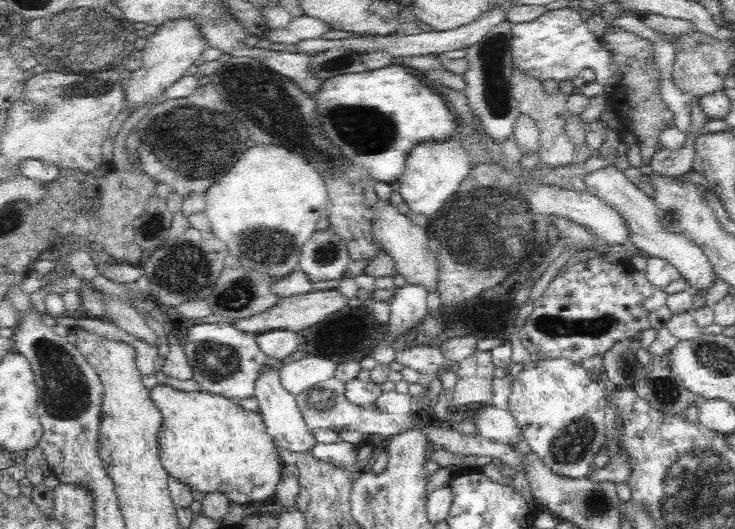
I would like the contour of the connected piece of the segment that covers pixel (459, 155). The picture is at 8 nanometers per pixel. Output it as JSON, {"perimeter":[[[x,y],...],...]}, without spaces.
{"perimeter":[[[426,142],[416,146],[406,160],[404,176],[400,178],[398,193],[414,216],[434,220],[442,207],[452,198],[462,182],[468,178],[474,165],[469,152],[459,142]]]}

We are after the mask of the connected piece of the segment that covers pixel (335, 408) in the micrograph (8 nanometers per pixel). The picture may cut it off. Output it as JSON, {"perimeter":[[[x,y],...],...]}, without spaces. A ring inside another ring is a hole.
{"perimeter":[[[332,377],[325,382],[316,384],[314,387],[306,388],[301,394],[295,396],[298,408],[302,413],[304,422],[308,428],[324,428],[339,432],[360,432],[366,438],[372,434],[378,434],[391,438],[393,435],[408,430],[412,426],[412,414],[386,414],[382,412],[376,403],[370,406],[360,406],[350,402],[345,394],[345,384]]]}

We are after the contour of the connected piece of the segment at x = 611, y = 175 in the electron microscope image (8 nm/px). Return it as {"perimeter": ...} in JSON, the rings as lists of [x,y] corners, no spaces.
{"perimeter":[[[614,165],[586,174],[583,179],[587,193],[597,196],[604,205],[616,211],[629,233],[628,242],[640,251],[646,252],[648,257],[663,258],[671,262],[686,280],[697,286],[708,288],[712,284],[712,267],[702,250],[682,236],[671,236],[664,227],[656,221],[656,205],[652,195],[645,193],[642,185],[632,182],[625,172],[620,172]]]}

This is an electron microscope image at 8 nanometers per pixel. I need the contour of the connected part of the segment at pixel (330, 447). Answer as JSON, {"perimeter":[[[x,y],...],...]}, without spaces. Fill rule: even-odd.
{"perimeter":[[[348,442],[318,443],[313,448],[313,456],[321,461],[332,463],[336,468],[356,473],[360,446]]]}

